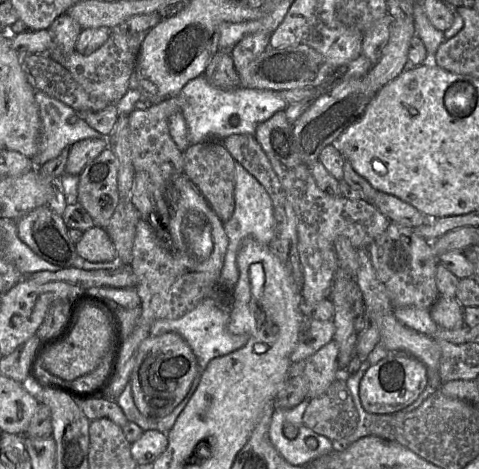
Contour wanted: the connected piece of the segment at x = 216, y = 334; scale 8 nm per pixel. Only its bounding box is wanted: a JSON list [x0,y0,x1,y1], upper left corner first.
[149,297,249,433]

